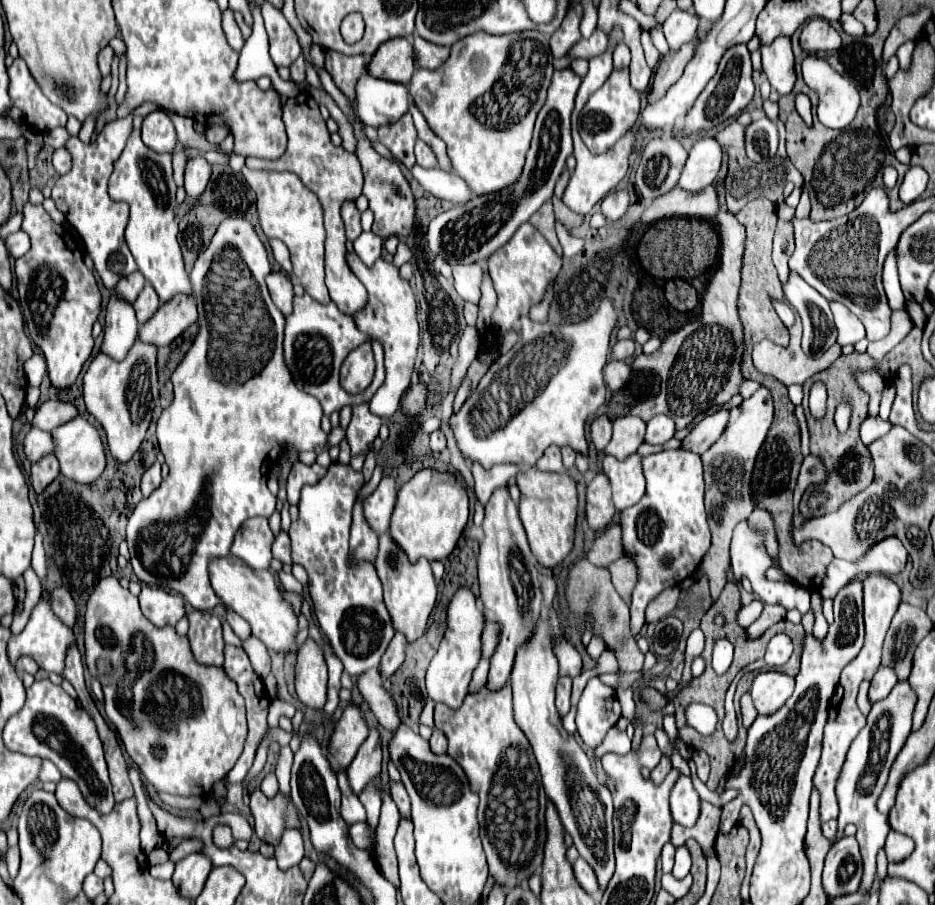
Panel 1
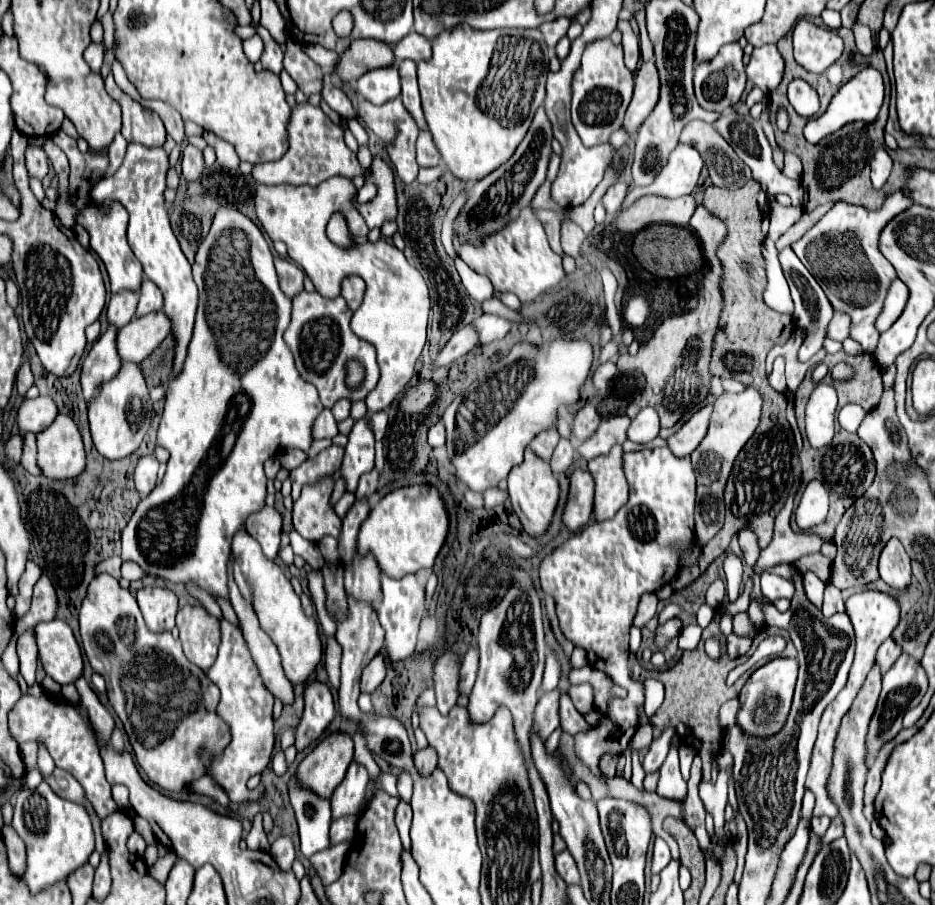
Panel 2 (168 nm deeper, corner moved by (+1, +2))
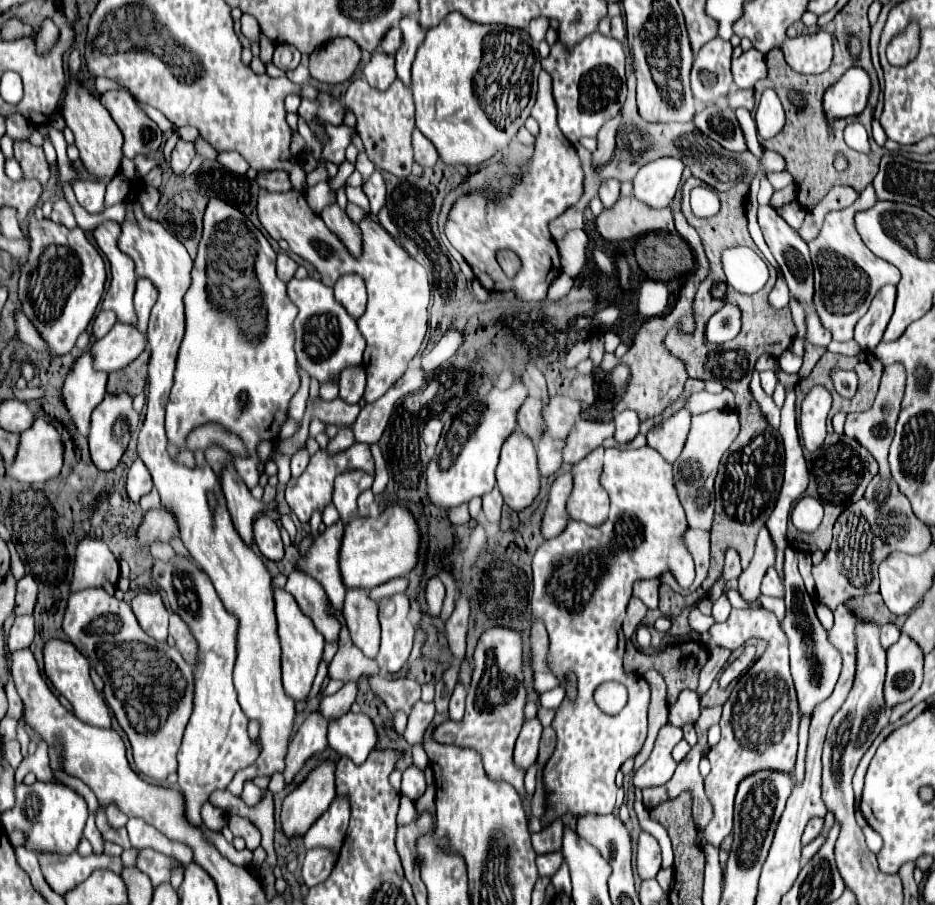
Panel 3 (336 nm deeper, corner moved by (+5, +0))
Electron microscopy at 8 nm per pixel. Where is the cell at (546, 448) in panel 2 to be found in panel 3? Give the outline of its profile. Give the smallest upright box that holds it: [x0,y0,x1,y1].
[517,397,541,443]

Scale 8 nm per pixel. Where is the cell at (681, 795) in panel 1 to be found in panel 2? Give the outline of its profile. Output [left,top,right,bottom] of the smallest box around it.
[657,749,687,803]

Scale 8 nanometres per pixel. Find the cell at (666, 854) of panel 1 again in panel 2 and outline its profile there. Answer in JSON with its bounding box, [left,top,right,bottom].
[651,839,671,873]

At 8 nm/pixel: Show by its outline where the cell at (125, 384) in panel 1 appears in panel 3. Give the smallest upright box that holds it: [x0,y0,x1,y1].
[89,395,139,471]

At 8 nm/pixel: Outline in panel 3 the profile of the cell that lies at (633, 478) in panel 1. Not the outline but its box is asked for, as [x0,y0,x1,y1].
[567,447,609,525]

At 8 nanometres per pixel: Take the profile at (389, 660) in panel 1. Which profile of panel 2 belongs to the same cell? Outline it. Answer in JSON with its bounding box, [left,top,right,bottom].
[361,655,387,693]

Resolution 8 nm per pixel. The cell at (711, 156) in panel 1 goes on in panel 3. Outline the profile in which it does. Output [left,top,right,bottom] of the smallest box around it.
[633,157,683,209]

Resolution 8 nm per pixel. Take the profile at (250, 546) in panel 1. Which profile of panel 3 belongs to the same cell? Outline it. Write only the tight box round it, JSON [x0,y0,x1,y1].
[253,515,283,561]

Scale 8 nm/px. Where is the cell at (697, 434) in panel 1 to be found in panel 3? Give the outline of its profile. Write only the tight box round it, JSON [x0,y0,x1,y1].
[647,411,689,463]

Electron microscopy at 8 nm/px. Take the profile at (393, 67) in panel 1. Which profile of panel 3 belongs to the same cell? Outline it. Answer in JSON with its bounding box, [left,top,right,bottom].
[309,39,361,83]

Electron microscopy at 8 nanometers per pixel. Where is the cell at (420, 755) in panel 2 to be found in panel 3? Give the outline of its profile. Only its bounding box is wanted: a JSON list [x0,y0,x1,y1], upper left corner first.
[401,765,425,803]

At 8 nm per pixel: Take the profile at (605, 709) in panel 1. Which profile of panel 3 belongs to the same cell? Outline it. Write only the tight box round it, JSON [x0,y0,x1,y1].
[539,687,565,709]

